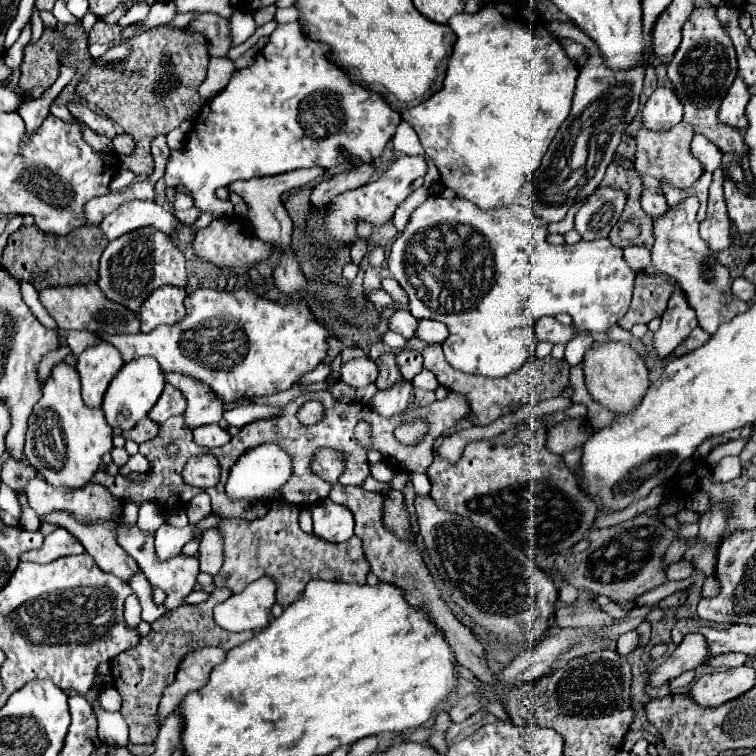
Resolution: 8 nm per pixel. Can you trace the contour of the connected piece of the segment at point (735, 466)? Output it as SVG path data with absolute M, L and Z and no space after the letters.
M724 457L718 465L713 468L712 476L714 480L726 482L738 478L741 470L742 464L737 457Z

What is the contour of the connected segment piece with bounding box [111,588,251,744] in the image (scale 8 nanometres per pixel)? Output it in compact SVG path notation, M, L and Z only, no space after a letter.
M213 588L209 598L201 604L185 604L179 610L171 612L169 618L159 618L151 624L149 638L141 638L133 650L125 650L125 654L117 654L111 662L111 674L115 688L123 696L121 714L129 726L129 742L131 744L147 744L155 742L157 738L157 704L163 690L175 680L177 666L181 658L197 648L203 646L219 646L223 650L231 650L237 644L243 644L251 636L237 636L227 630L221 630L213 620L213 608L219 602L225 602L233 592L229 588Z

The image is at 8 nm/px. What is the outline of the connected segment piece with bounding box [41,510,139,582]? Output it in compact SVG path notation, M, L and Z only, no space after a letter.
M61 510L45 514L45 518L41 520L69 530L83 544L83 548L91 554L91 558L101 570L115 574L125 582L139 570L137 562L133 562L133 558L129 558L129 554L125 554L125 550L117 546L117 538L113 538L113 530L109 530L105 522L93 522L93 526L81 526L81 522L73 518L73 514L65 514Z

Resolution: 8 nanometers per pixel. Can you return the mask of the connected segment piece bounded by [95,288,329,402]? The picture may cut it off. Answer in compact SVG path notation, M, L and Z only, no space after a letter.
M199 288L185 298L185 308L187 316L181 322L147 334L95 334L113 344L123 362L153 356L163 372L183 372L207 384L225 402L283 392L327 354L329 330L301 302L277 304L257 296L251 288L237 292Z

